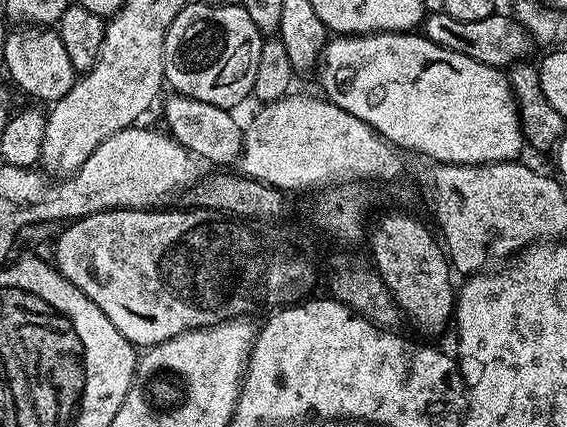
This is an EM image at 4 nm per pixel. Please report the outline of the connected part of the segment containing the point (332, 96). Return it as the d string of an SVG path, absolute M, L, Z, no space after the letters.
M379 31L376 35L336 35L329 38L325 43L322 58L318 64L320 70L320 87L323 98L329 103L338 105L338 109L346 109L354 117L366 121L374 130L391 143L393 147L399 147L405 153L417 151L428 161L438 163L465 163L474 165L475 163L506 163L516 161L521 158L520 150L525 150L526 144L524 134L520 128L520 114L516 108L516 102L512 96L512 90L508 85L505 72L498 67L482 65L462 53L454 53L442 45L434 45L434 41L427 39L423 33L405 33L403 31Z

